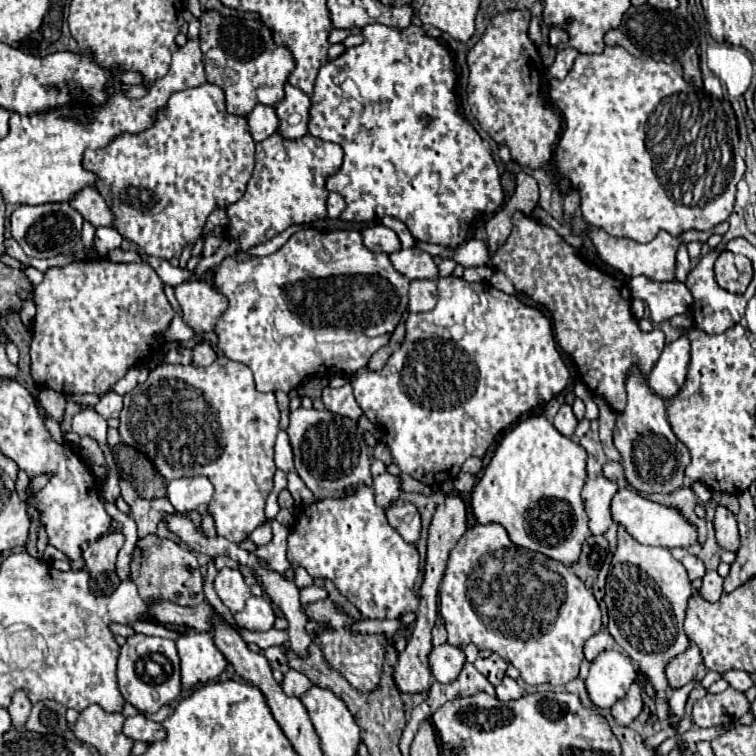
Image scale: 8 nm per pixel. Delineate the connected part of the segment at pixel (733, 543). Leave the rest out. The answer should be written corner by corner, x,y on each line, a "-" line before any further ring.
717,506
717,516
715,516
715,538
723,550
737,552
741,548
741,536
737,528
735,516
725,508

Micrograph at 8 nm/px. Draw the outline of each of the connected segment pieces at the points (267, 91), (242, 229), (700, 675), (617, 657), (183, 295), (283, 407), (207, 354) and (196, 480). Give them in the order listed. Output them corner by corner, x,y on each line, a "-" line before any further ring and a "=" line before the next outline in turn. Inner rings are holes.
203,12
199,38
207,82
217,84
225,92
227,112
247,116
257,104
275,106
283,100
283,86
295,68
295,60
287,48
275,46
271,32
259,20
223,18
217,12
=
275,132
273,136
257,144
255,158
255,172
247,184
243,198
227,208
227,216
231,216
227,238
231,228
231,238
241,244
241,250
249,250
251,246
271,240
293,224
327,218
325,202
329,192
325,188
325,180
341,166
343,150
339,144
319,140
311,134
305,134
301,140
285,140
=
693,644
667,666
667,680
671,688
681,688
693,680
699,682
705,678
705,674
707,668
701,660
701,652
=
621,650
601,652
589,668
585,680
591,702
597,708
611,708
621,696
629,692
629,686
637,678
637,670
631,658
=
191,280
175,288
183,320
195,332
211,332
219,316
227,310
229,300
203,280
=
275,392
275,396
277,396
279,410
281,410
281,428
287,430
287,426
289,426
289,396
285,392
=
197,342
193,348
193,364
195,366
209,366
217,358
215,350
207,342
=
193,476
193,478
179,478
171,480
167,486
167,498
179,512
199,510
207,504
213,496
213,484
207,476

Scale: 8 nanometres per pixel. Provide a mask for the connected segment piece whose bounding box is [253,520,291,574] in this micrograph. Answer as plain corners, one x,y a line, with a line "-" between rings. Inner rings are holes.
273,520
273,540
265,546
259,546
253,552
261,562
267,564
267,568
271,572
281,572
283,574
285,570
291,568
291,564
287,562
287,556
285,556
285,552
287,552
287,534
289,534
287,526

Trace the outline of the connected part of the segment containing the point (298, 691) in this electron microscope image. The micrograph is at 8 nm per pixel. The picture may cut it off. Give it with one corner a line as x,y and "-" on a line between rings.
289,670
283,678
283,690
289,694
289,696
301,696
305,690
311,688
311,682
305,674
297,672
297,670

